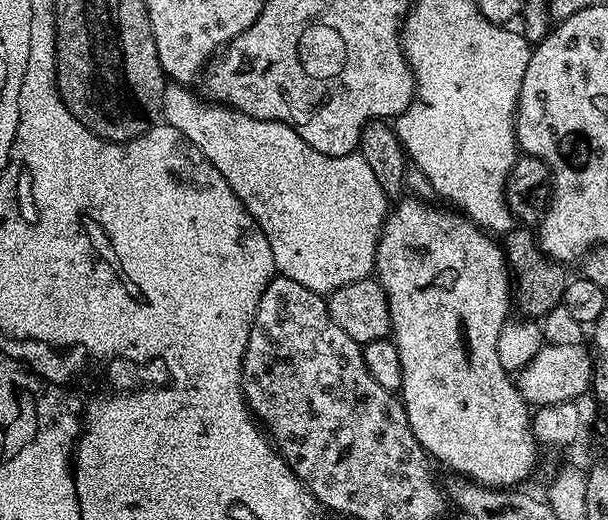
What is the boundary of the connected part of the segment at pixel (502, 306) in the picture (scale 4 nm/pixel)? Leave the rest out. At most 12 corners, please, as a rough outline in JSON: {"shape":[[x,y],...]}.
{"shape":[[448,207],[386,215],[375,279],[399,399],[436,463],[533,472],[499,366],[505,253]]}

